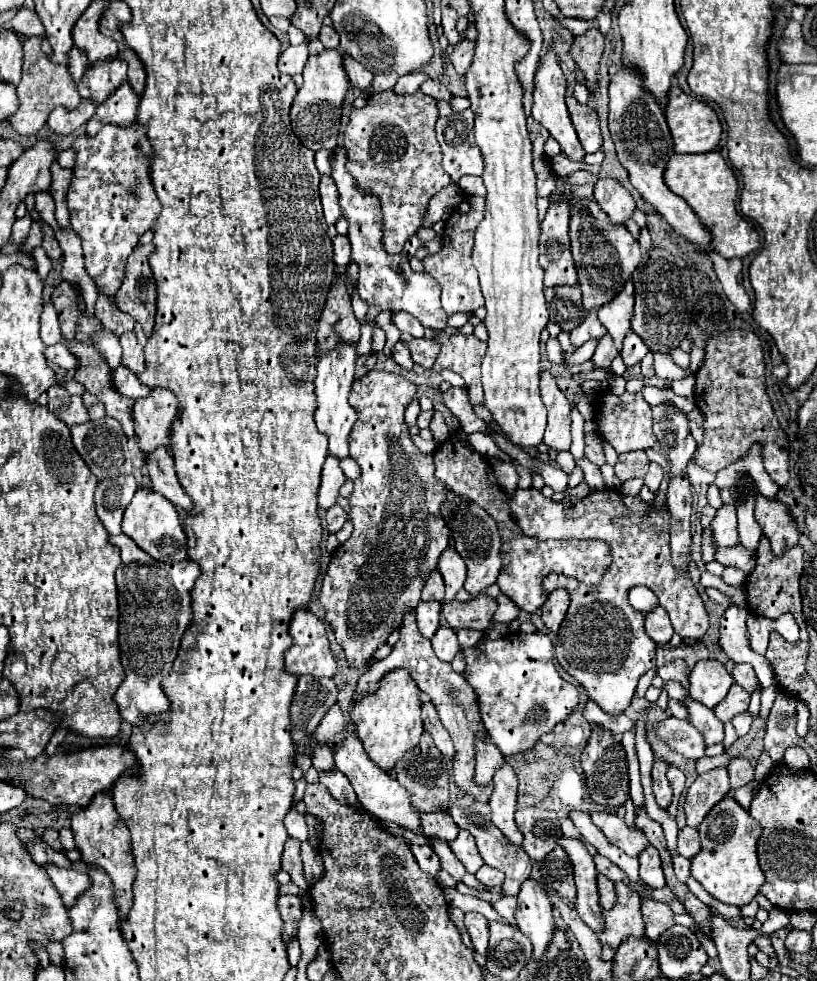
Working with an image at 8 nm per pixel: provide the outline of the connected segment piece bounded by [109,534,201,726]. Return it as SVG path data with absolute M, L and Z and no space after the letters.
M125 534L109 536L109 542L121 548L121 564L115 572L115 578L117 578L117 588L119 588L119 612L121 612L121 616L119 616L121 664L127 674L115 692L115 704L119 706L119 714L125 722L129 722L131 726L143 726L147 716L165 714L171 708L169 698L165 696L165 692L161 688L161 680L169 674L169 670L177 658L181 638L193 618L189 592L191 592L195 580L199 578L201 568L193 560L185 560L185 562L177 562L177 564L157 562L157 560L149 558L149 554L139 550L139 546L135 546L135 542Z

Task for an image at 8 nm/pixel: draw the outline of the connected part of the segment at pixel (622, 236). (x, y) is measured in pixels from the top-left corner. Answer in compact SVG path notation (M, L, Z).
M571 200L571 206L571 252L579 274L579 286L583 290L583 308L589 312L605 306L619 294L619 290L623 290L625 282L639 266L643 252L629 230L611 224L595 200Z

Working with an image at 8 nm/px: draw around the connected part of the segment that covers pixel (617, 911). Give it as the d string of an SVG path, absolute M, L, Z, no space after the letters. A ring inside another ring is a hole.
M617 884L617 902L609 912L603 912L603 930L597 934L603 946L601 960L611 960L619 944L629 938L641 938L645 932L641 918L641 898L625 884Z

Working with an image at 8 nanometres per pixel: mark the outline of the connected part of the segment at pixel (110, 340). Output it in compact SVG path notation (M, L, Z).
M101 328L93 342L99 348L99 352L107 358L109 368L117 370L117 366L121 364L121 344L119 344L119 338L113 332L107 332L107 330Z

